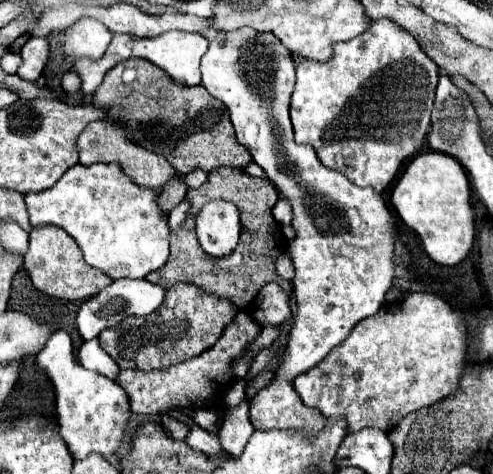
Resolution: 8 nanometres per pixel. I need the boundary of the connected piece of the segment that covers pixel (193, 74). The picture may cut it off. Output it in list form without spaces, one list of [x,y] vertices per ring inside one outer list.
[[[168,31],[162,33],[158,37],[152,39],[138,39],[138,37],[130,37],[130,35],[114,35],[108,51],[104,53],[104,57],[100,61],[80,61],[76,65],[76,73],[82,79],[82,93],[84,95],[92,95],[98,85],[102,83],[102,77],[106,75],[106,71],[110,71],[112,65],[118,65],[122,61],[128,61],[132,57],[138,59],[146,59],[154,65],[158,65],[164,73],[168,73],[170,79],[174,79],[178,85],[200,85],[200,59],[204,57],[204,51],[208,49],[208,39],[198,35],[198,33],[182,33],[182,31]]]

